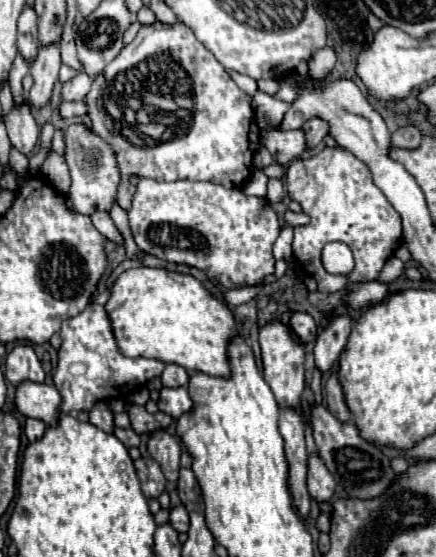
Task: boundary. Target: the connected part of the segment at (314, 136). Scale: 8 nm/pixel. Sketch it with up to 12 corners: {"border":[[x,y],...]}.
{"border":[[312,118],[302,126],[306,148],[314,150],[328,134],[324,120]]}

